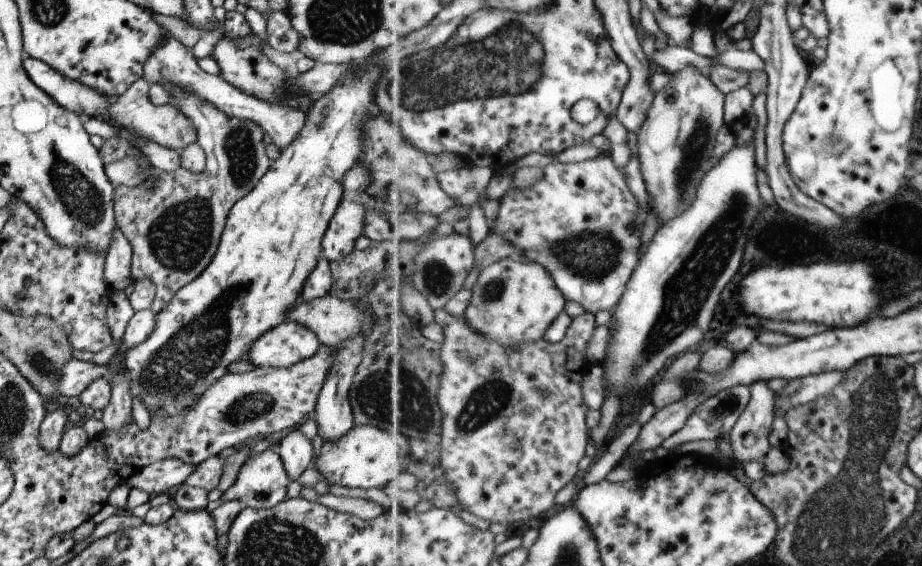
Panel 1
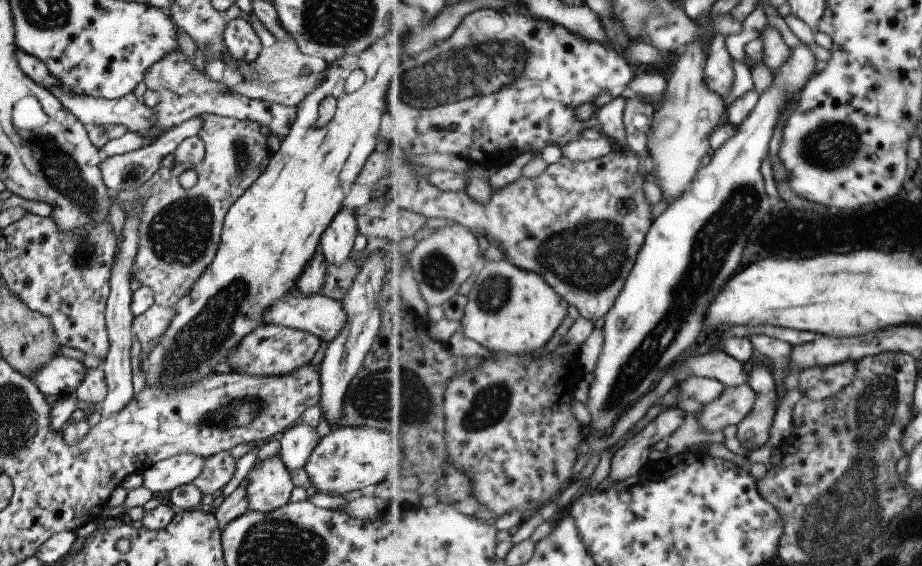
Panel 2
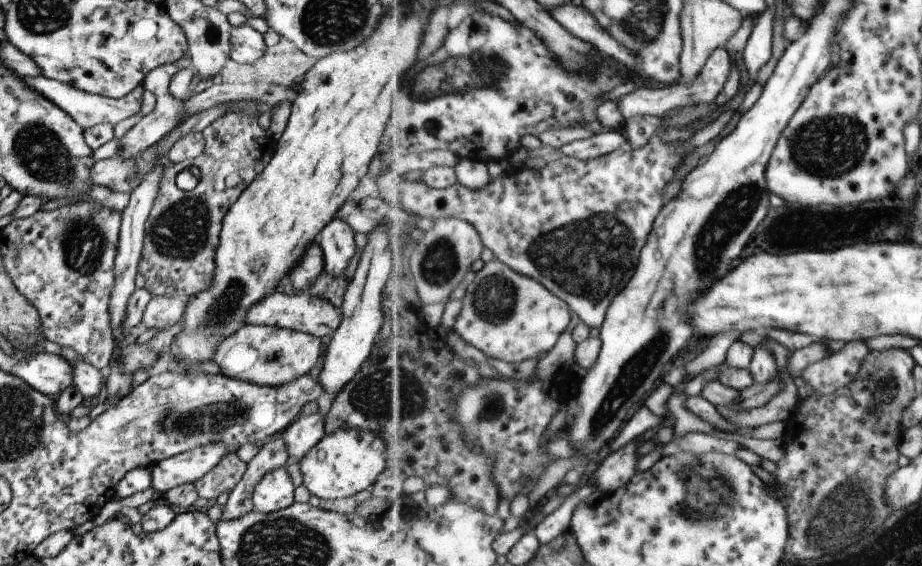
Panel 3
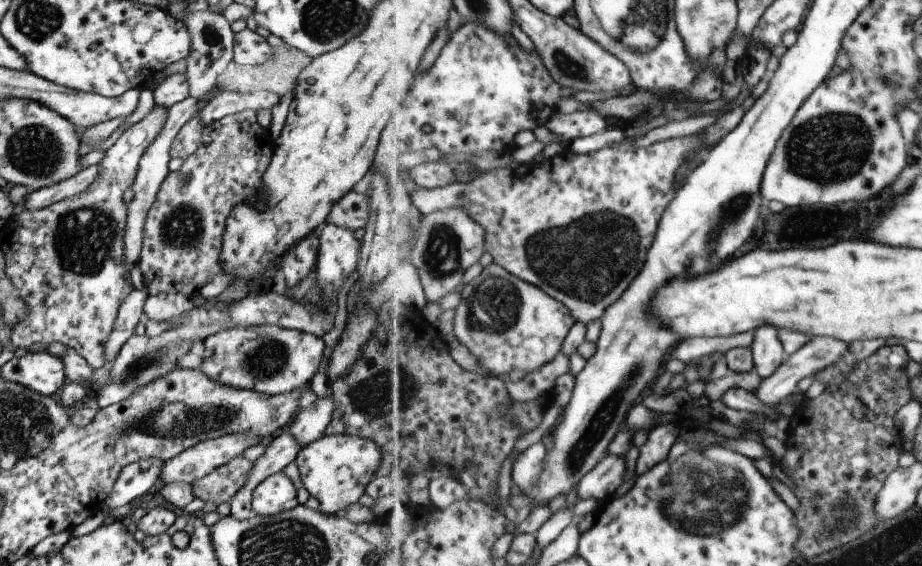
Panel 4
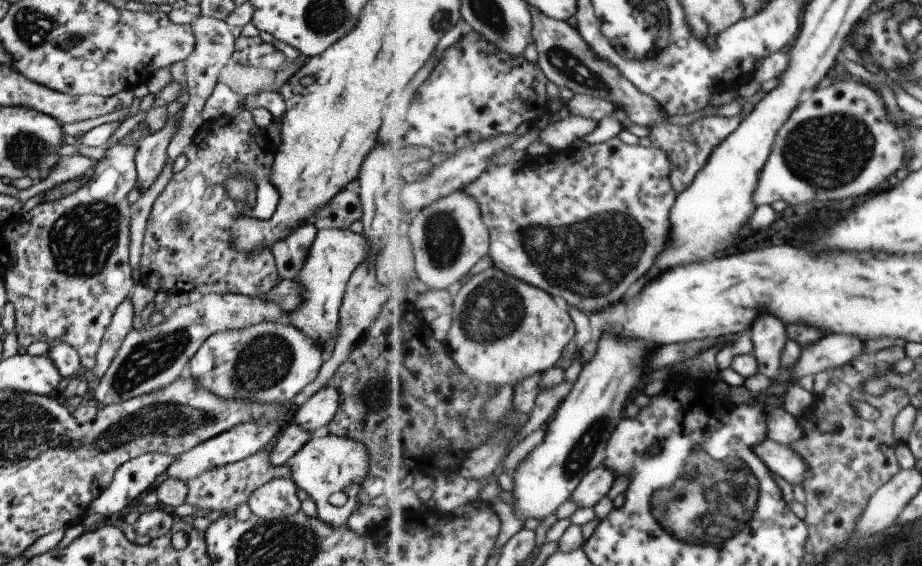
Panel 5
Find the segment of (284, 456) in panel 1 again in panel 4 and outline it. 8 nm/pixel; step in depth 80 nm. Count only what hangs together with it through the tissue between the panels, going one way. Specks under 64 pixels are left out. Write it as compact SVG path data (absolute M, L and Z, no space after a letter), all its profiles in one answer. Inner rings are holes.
M332 398L316 399L313 406L299 410L294 418L286 425L288 433L300 446L307 446L324 435L324 428L332 413Z

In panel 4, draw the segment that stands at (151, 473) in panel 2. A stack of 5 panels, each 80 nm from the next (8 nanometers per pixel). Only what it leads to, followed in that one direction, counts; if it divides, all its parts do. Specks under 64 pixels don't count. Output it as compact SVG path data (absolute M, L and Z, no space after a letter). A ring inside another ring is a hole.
M223 435L201 441L183 452L162 461L156 488L170 483L187 483L209 474L219 465L242 454L243 450L259 443L260 439L244 435Z

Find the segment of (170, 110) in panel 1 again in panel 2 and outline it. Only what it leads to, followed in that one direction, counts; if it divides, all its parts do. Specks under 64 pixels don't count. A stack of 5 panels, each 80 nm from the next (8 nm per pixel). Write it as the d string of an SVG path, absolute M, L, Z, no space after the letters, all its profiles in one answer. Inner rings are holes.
M143 81L138 82L131 92L124 94L118 99L104 99L101 97L92 97L84 94L73 94L61 86L49 88L49 92L57 97L57 100L69 111L79 122L83 124L119 124L125 126L127 131L136 132L140 135L147 135L152 128L154 120L154 107L147 107L143 103L143 91L146 89Z

